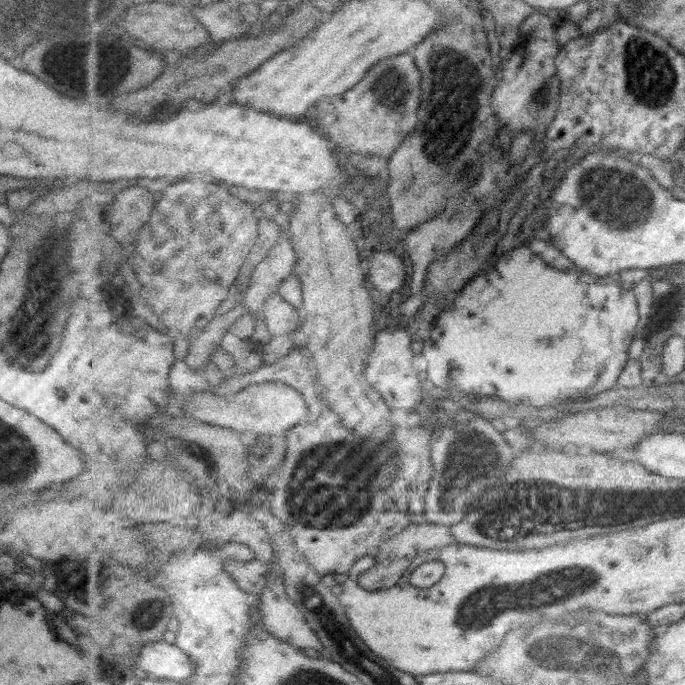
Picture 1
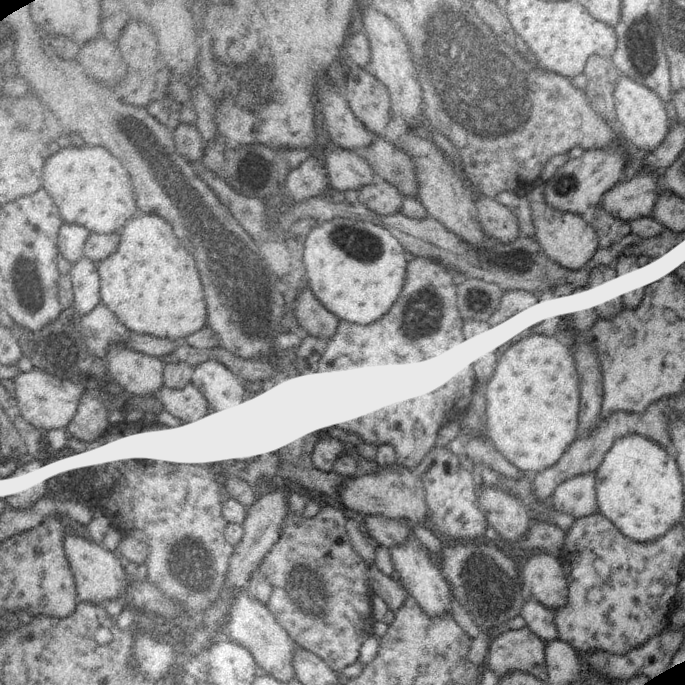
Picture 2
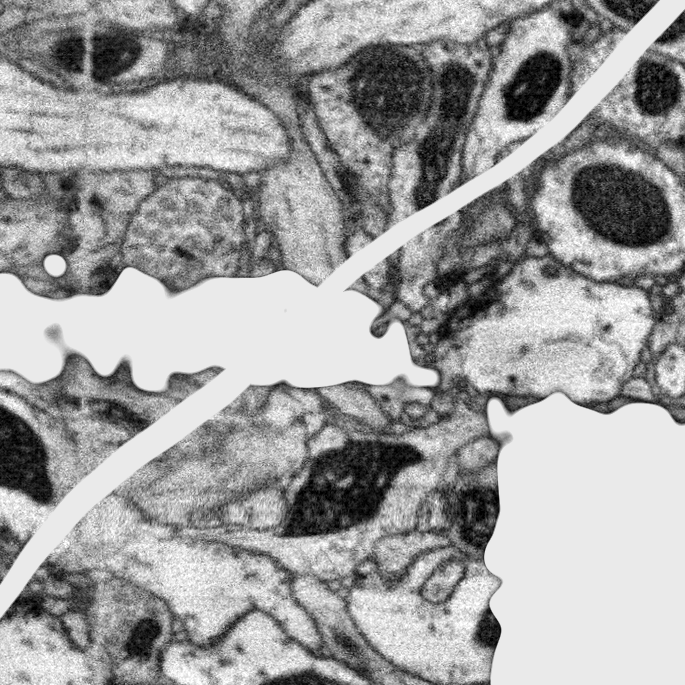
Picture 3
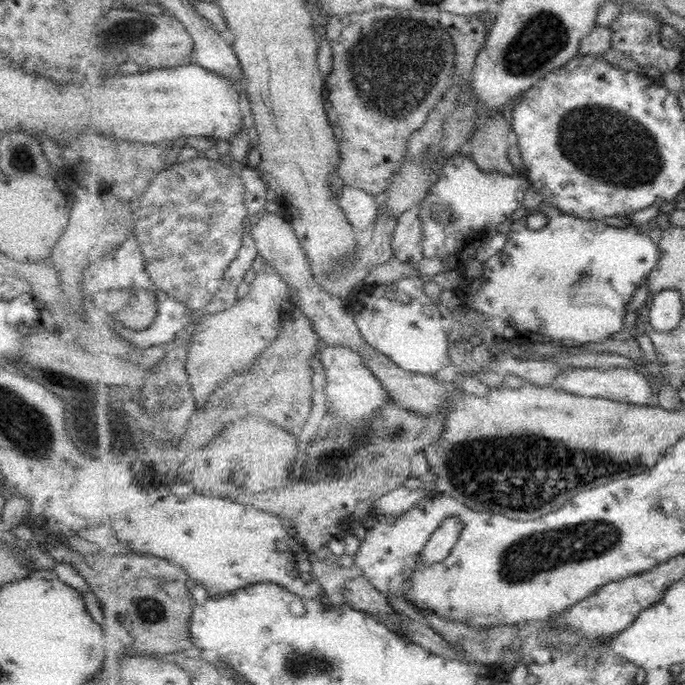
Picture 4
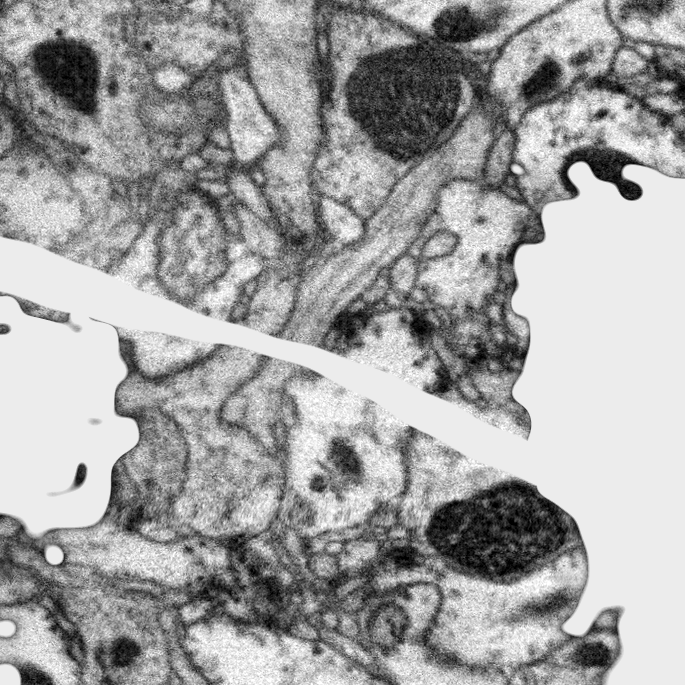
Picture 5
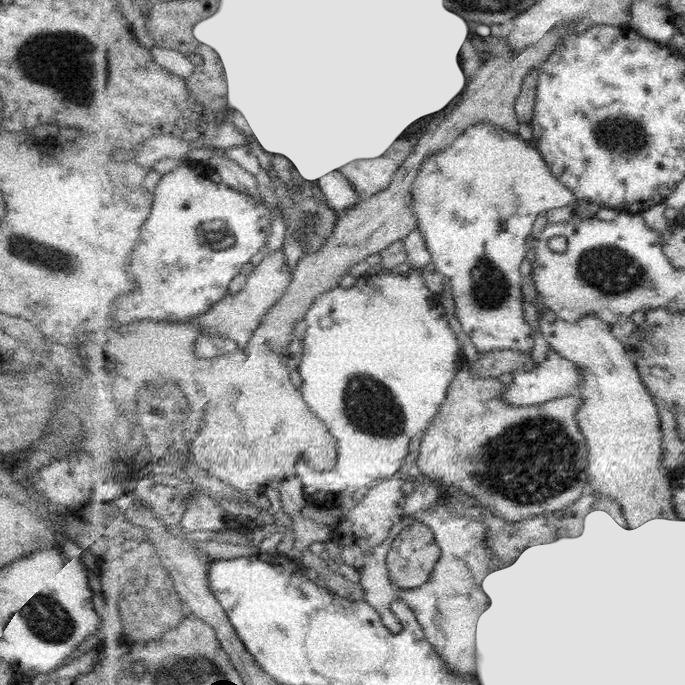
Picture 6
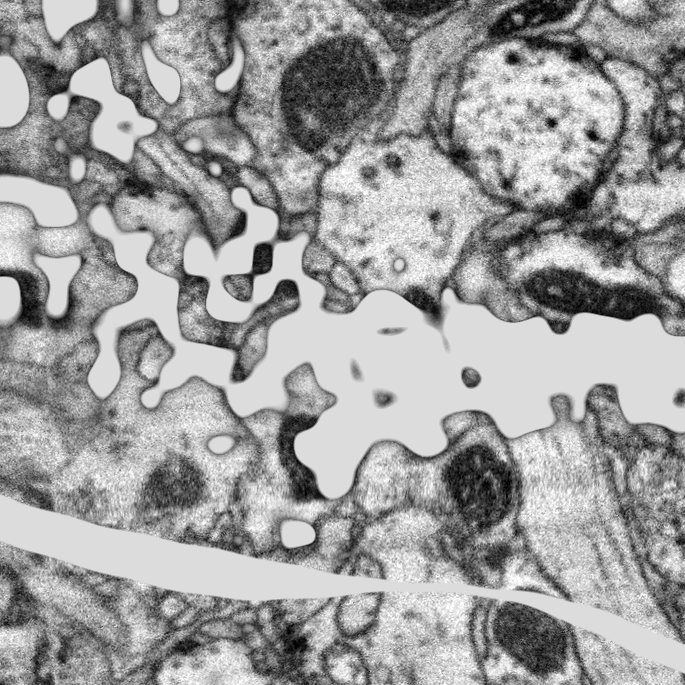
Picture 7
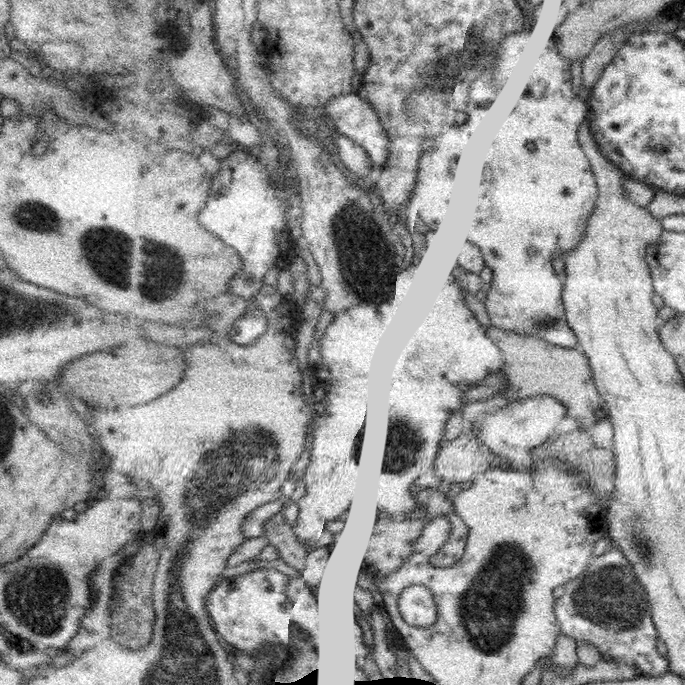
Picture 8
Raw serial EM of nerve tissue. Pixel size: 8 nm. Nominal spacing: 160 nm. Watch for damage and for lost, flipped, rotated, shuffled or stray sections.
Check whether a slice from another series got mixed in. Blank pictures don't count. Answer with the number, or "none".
2

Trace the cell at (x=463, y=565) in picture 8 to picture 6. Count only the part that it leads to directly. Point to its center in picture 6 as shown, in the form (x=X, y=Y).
(x=475, y=610)

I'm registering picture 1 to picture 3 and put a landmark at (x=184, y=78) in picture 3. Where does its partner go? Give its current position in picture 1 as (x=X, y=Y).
(x=196, y=91)

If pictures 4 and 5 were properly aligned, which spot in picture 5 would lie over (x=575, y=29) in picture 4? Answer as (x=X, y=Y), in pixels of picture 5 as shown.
(x=580, y=71)

